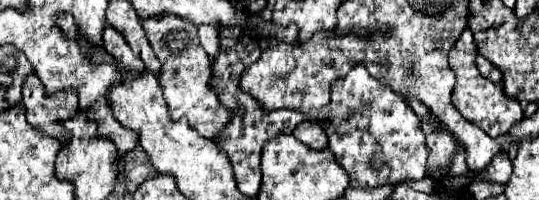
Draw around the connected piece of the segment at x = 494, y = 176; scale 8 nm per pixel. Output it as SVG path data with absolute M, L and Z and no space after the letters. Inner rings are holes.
M503 154L503 158L495 158L495 162L491 162L491 166L487 166L487 170L483 174L469 174L469 178L477 178L477 180L493 180L493 182L509 182L511 178L511 160L507 154Z

